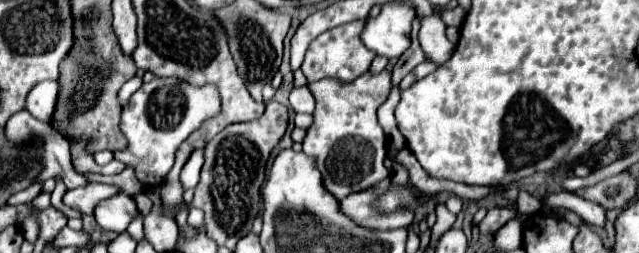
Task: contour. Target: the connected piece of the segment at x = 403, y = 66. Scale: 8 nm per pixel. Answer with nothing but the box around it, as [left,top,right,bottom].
[392,18,424,87]

